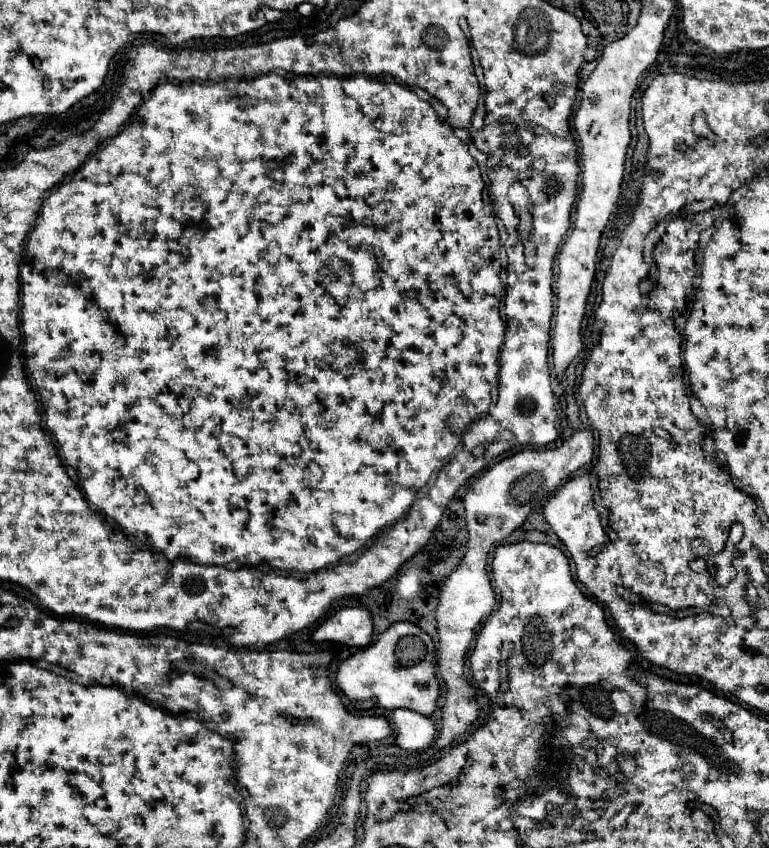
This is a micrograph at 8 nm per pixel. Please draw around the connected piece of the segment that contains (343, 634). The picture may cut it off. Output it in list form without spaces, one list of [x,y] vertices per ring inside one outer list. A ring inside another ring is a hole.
[[[346,606],[328,616],[312,634],[314,642],[340,642],[346,646],[368,646],[372,640],[372,616],[364,606]]]

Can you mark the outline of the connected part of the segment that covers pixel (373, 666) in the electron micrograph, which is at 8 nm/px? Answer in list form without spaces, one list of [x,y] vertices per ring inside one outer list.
[[[394,622],[380,634],[378,642],[340,662],[336,682],[350,700],[362,702],[364,710],[410,708],[430,716],[436,710],[436,702],[440,696],[440,686],[434,670],[434,642],[418,626],[410,622]]]

